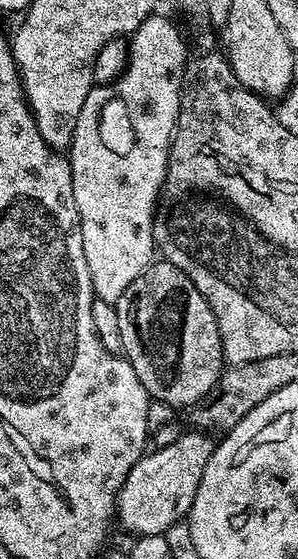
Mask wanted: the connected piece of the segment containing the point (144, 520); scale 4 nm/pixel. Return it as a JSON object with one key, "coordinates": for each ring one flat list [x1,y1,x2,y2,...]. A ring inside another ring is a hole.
{"coordinates":[[198,428,183,432,169,447,152,449,133,464,129,476,119,493,117,522,132,536,166,535,170,526,178,527,191,512,193,496,201,484,205,464,209,464,211,453,215,451,216,439,210,433]]}

